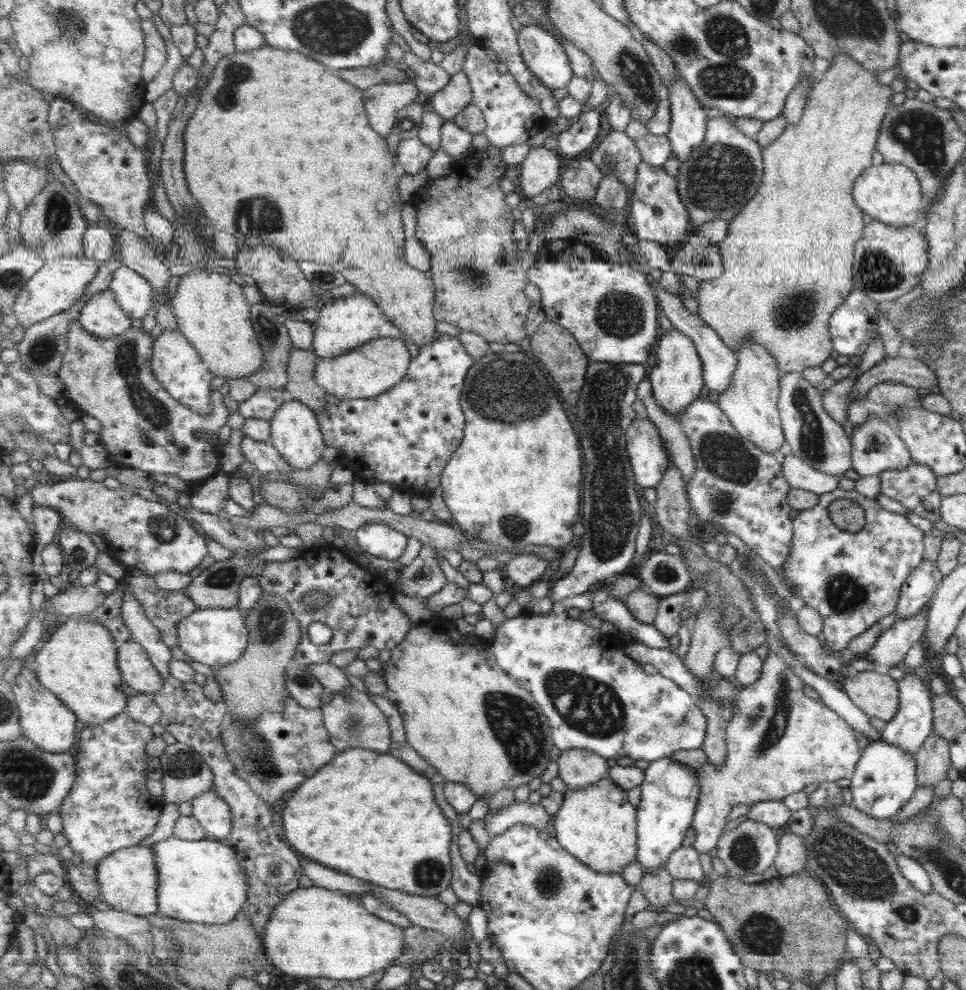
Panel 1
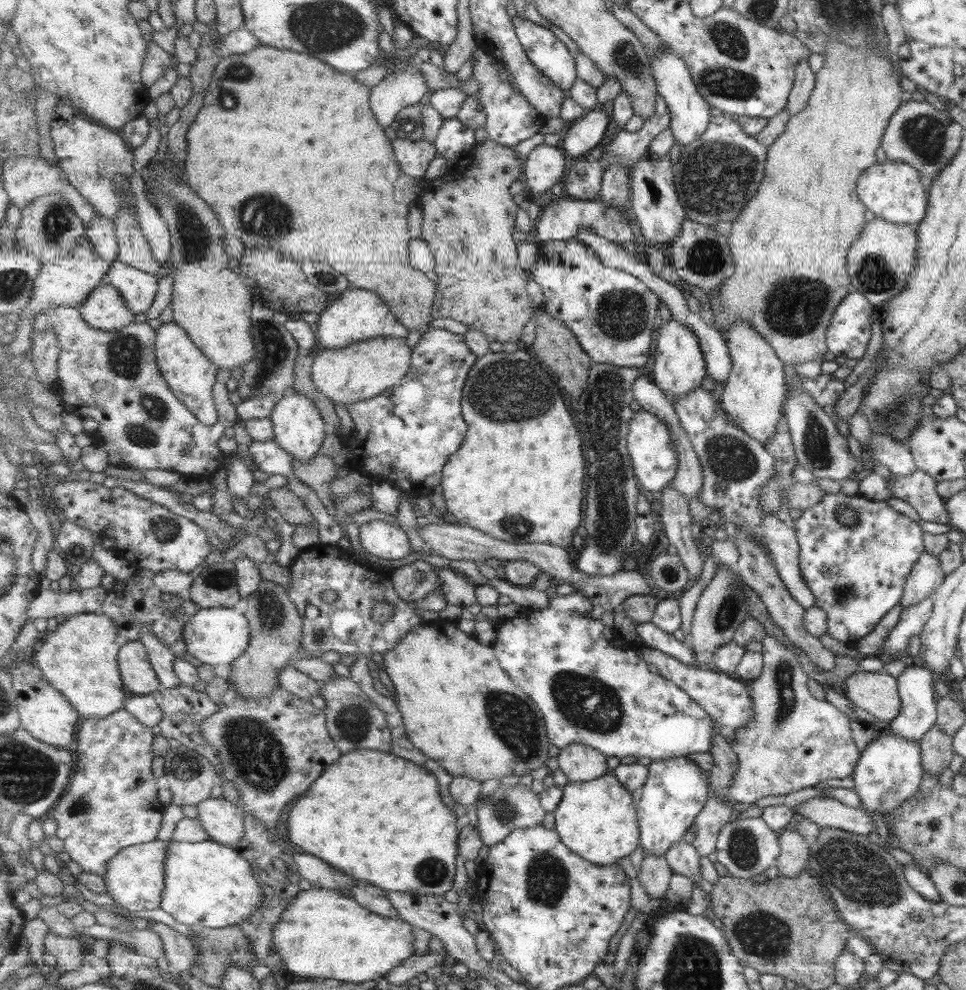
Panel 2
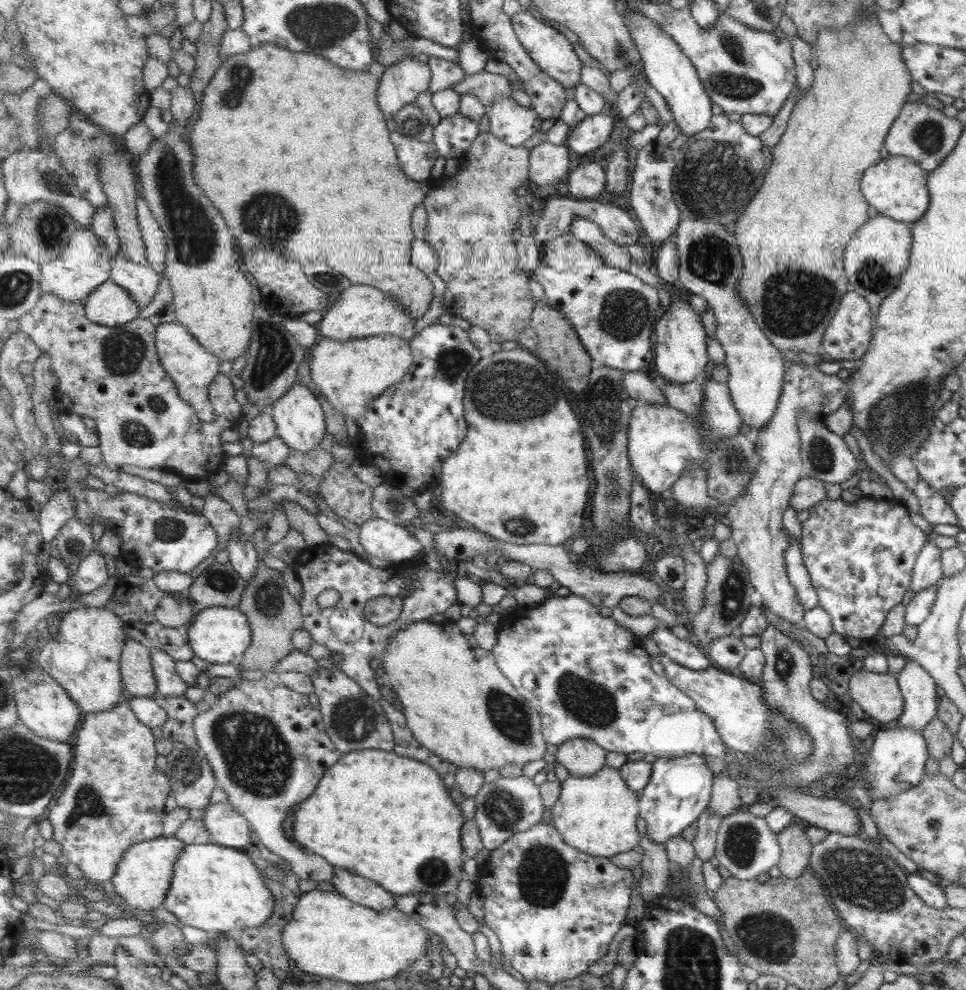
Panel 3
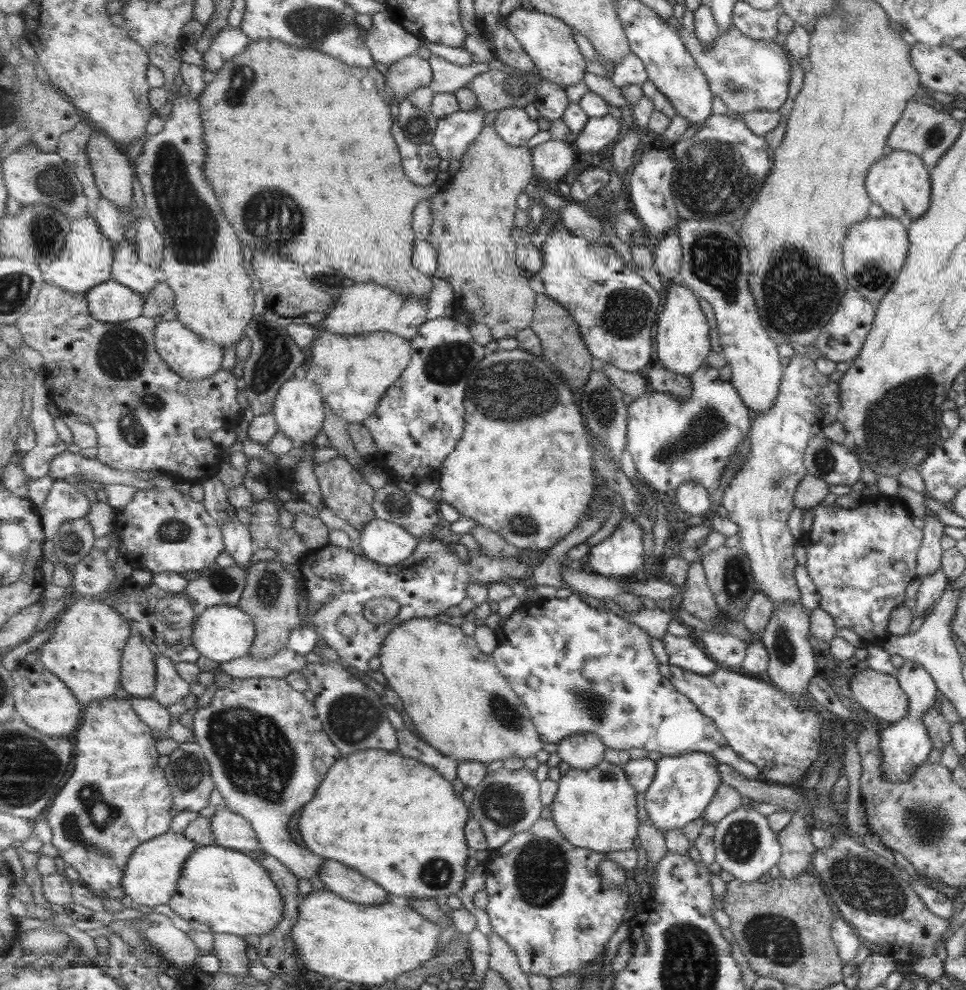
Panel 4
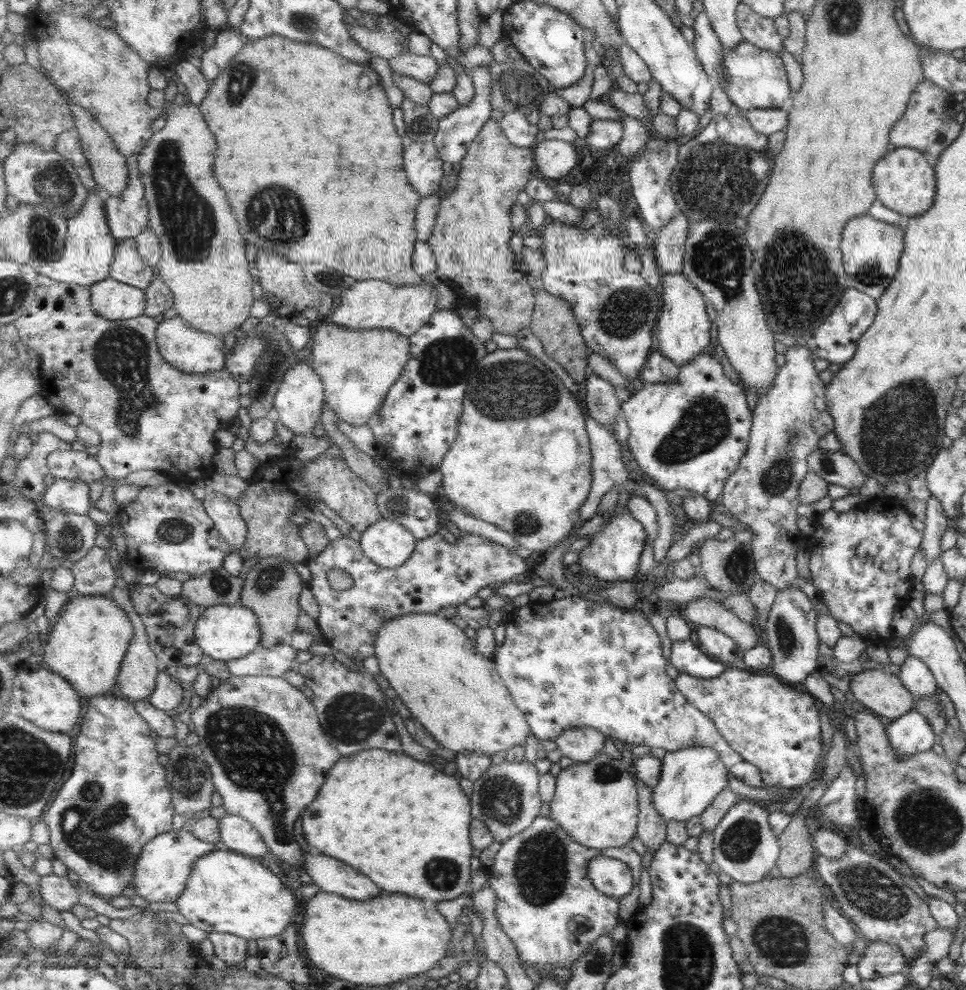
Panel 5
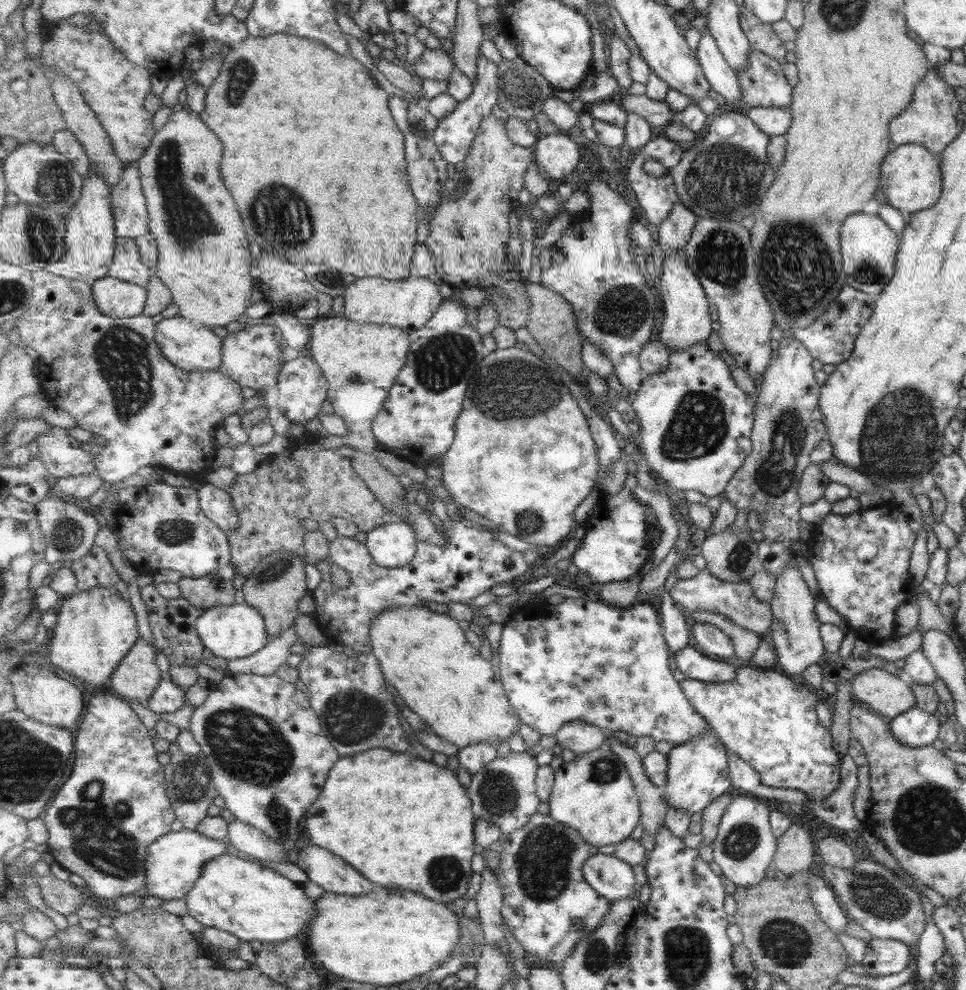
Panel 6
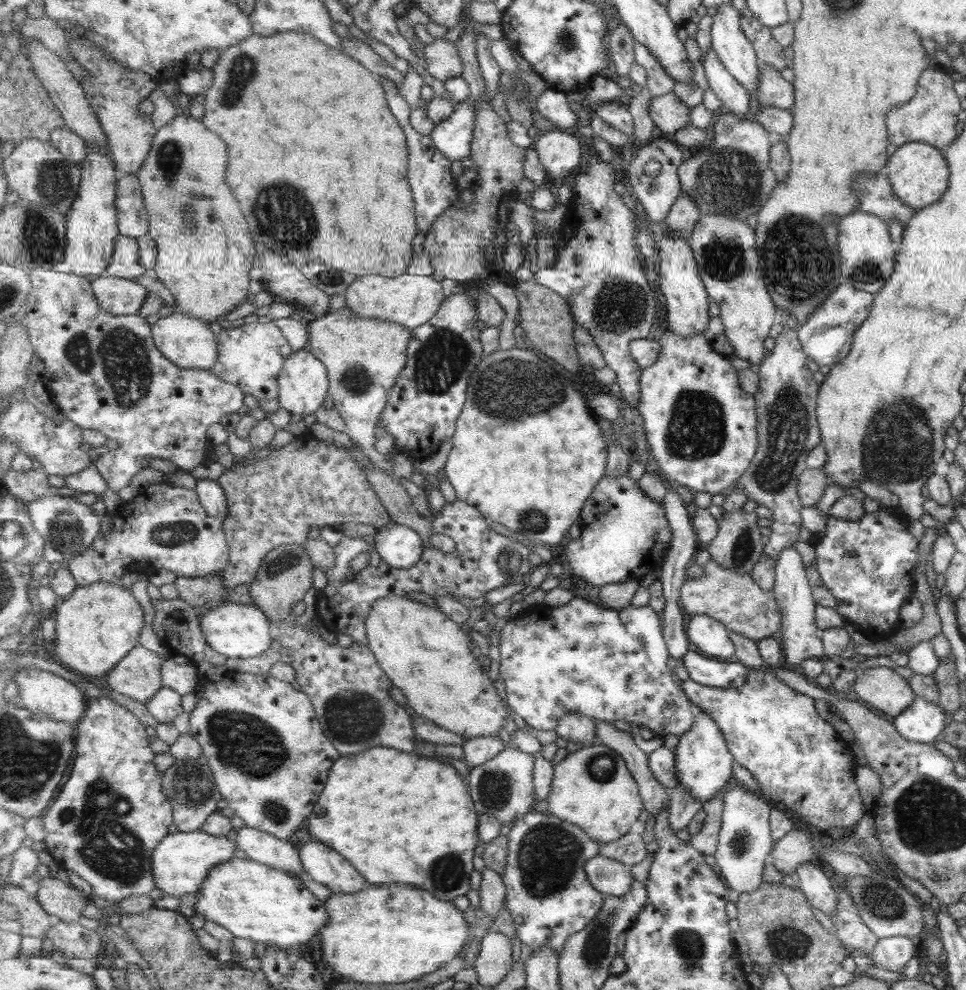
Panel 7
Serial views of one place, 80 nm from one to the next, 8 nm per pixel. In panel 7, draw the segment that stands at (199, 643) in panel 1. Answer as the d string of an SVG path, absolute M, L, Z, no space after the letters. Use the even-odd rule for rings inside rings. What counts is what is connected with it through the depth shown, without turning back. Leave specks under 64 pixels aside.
M224 603L207 611L200 620L201 629L208 646L229 658L251 658L261 656L272 646L269 616L258 606L241 603Z

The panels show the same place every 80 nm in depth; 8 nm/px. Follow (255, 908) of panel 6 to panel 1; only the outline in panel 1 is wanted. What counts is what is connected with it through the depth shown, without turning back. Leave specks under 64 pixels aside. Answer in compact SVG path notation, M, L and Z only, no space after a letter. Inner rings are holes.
M173 836L153 845L160 871L160 913L192 923L227 924L248 902L248 875L237 859L235 849L222 841L179 840Z

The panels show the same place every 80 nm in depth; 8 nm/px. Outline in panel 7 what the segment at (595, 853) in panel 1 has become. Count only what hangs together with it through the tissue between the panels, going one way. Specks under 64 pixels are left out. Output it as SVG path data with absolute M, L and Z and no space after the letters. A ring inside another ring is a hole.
M602 743L567 754L554 766L552 789L547 799L547 812L576 824L600 844L626 836L644 810L640 785L624 757Z

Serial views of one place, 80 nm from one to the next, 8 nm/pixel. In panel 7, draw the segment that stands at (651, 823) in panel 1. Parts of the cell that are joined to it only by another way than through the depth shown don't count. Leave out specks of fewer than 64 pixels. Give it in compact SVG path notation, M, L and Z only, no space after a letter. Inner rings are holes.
M702 709L696 716L693 728L679 738L674 751L676 752L676 773L680 784L684 784L690 790L690 794L702 802L711 800L721 788L725 788L725 784L729 784L731 778L734 778L733 767L736 757L728 747L728 741L725 740L720 725Z

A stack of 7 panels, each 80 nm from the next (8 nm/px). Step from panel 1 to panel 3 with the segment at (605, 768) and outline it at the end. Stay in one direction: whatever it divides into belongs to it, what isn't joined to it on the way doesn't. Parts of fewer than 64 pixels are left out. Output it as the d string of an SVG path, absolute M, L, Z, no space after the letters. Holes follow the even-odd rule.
M580 737L558 746L555 755L570 776L595 776L605 766L607 751L596 740Z

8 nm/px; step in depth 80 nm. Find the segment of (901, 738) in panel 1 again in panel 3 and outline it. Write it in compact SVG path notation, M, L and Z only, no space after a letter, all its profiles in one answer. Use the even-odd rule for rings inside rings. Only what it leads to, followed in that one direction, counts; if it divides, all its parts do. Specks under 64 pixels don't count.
M909 660L895 675L895 680L903 697L902 711L896 718L897 726L922 730L936 717L939 698L934 680L924 668Z

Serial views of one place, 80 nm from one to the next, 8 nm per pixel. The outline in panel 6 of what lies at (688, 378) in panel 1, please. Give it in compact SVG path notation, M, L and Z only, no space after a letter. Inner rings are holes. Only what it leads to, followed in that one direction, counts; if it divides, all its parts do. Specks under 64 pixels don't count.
M683 250L665 255L663 272L656 282L662 292L664 311L659 339L667 345L667 349L670 352L675 349L687 349L707 340L711 336L711 332L714 332L713 326L711 326L713 320L709 314L709 303L711 302L705 292L704 285L689 268Z

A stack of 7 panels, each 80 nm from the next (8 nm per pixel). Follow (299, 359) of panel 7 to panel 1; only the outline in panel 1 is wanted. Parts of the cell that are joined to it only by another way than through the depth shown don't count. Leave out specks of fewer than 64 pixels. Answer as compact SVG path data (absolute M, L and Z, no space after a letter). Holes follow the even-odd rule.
M289 397L289 400L285 401L285 404L277 410L271 423L271 443L293 468L309 470L321 460L327 444L320 425L320 417L312 408L309 408L309 405Z

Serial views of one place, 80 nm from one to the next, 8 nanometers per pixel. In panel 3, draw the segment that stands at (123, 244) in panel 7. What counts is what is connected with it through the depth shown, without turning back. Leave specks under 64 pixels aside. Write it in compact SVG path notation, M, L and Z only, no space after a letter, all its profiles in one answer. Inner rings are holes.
M123 250L115 254L112 260L110 280L127 287L141 309L154 301L162 279L163 275L149 264L137 264L137 261L129 260Z

